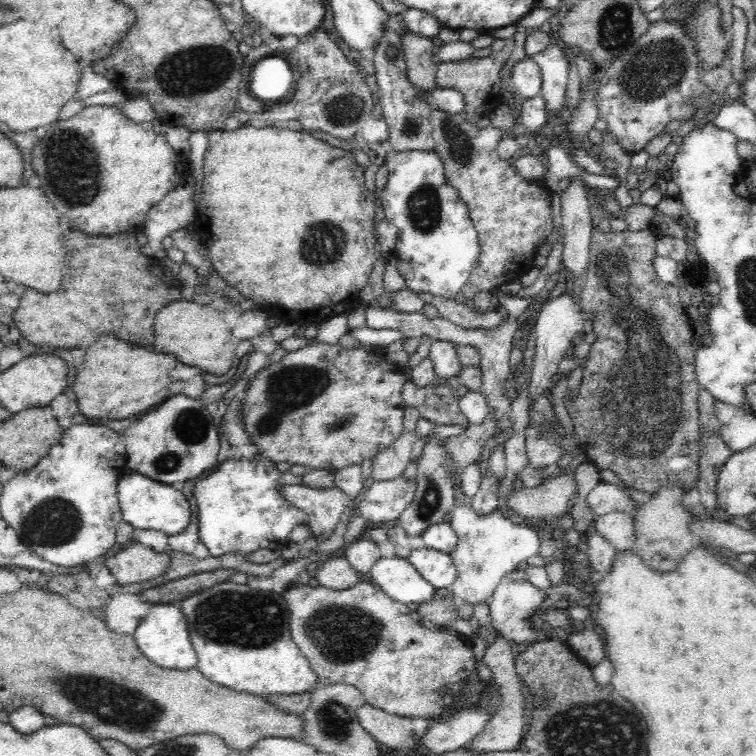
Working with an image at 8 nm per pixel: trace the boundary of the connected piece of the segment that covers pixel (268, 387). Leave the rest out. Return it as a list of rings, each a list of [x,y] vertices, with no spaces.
[[[313,341],[295,351],[285,353],[285,355],[274,363],[268,365],[254,376],[250,382],[248,392],[242,396],[242,416],[244,418],[245,431],[250,435],[253,444],[258,446],[264,458],[271,462],[288,462],[291,465],[300,465],[304,468],[314,470],[329,470],[334,473],[343,468],[360,465],[367,459],[372,461],[380,452],[390,448],[403,433],[405,402],[402,399],[402,389],[405,384],[405,377],[398,372],[398,367],[394,363],[386,362],[384,356],[376,354],[375,347],[366,348],[361,343],[358,347],[348,348],[338,344],[326,344]]]

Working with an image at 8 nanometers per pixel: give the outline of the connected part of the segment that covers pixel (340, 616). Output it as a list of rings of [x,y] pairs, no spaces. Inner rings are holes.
[[[360,581],[352,588],[336,591],[336,589],[328,590],[324,585],[320,584],[316,588],[311,588],[309,585],[293,585],[282,595],[286,599],[290,611],[289,629],[291,630],[291,637],[303,652],[303,656],[308,660],[311,670],[316,673],[317,680],[326,685],[344,682],[355,686],[364,695],[365,700],[374,708],[384,710],[393,715],[407,716],[407,718],[423,718],[432,722],[432,716],[441,714],[444,709],[444,702],[440,697],[440,686],[462,681],[466,676],[474,672],[475,658],[470,640],[452,631],[430,630],[430,628],[424,627],[423,624],[417,623],[409,615],[411,612],[409,606],[392,600],[392,597],[388,597],[379,586]]]

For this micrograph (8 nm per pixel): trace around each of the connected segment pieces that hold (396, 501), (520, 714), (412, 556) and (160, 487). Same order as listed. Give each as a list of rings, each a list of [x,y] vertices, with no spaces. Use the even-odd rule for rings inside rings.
[[[402,476],[391,481],[374,481],[360,500],[358,514],[368,522],[390,525],[410,504],[414,488],[416,481],[406,482]]]
[[[495,630],[496,634],[490,644],[486,646],[483,654],[483,663],[488,666],[492,673],[492,680],[499,686],[501,693],[501,706],[488,719],[486,726],[466,744],[466,749],[470,753],[488,753],[488,752],[504,752],[504,750],[514,750],[520,744],[522,738],[522,726],[526,723],[524,720],[524,684],[515,671],[515,661],[510,651],[510,643]]]
[[[412,549],[407,558],[435,589],[450,588],[457,572],[452,557],[432,549]]]
[[[138,472],[122,475],[116,484],[116,492],[123,522],[130,524],[134,530],[153,530],[174,536],[187,528],[190,522],[190,506],[181,490],[142,476]]]

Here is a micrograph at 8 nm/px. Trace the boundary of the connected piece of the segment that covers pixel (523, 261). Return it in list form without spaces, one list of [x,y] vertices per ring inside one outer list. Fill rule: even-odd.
[[[432,108],[429,122],[433,129],[434,152],[444,165],[444,173],[448,185],[458,191],[460,199],[466,204],[468,216],[478,233],[480,252],[468,282],[460,290],[461,296],[471,303],[479,292],[493,293],[501,286],[513,282],[519,276],[534,267],[534,258],[538,255],[538,248],[547,236],[555,229],[552,212],[552,190],[549,190],[543,180],[526,181],[518,175],[514,165],[510,165],[497,151],[502,131],[494,125],[483,129],[466,122],[461,115],[450,114],[442,109]]]

